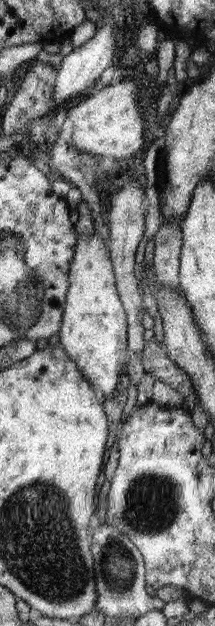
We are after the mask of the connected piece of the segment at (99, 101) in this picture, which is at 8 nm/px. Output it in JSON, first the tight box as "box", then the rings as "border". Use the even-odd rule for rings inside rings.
{"box":[67,82,144,161],"border":[[[120,82],[114,86],[102,86],[95,89],[85,100],[72,107],[67,112],[67,119],[72,120],[72,145],[79,152],[87,152],[88,155],[98,156],[100,158],[112,158],[116,161],[131,160],[132,154],[138,152],[144,144],[144,120],[136,104],[136,86],[134,82]]]}

